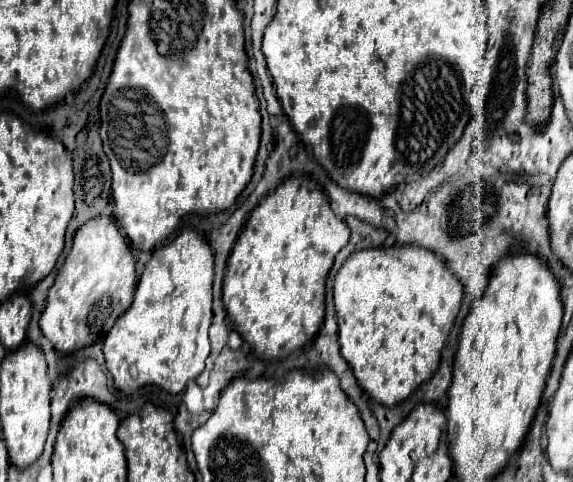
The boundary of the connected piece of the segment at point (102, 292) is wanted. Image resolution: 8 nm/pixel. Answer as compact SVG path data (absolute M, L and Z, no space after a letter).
M99 216L77 230L73 248L49 290L39 326L57 352L69 354L103 340L117 318L127 312L137 286L135 258L119 226L109 216Z

